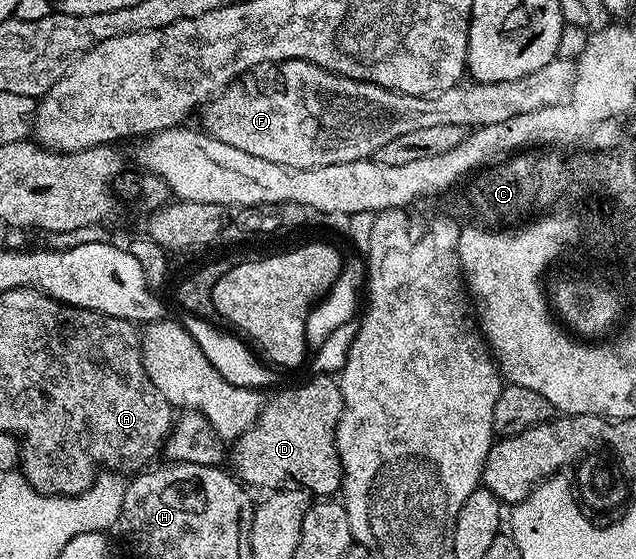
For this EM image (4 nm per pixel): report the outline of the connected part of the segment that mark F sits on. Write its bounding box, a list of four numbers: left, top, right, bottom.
[201,59,573,169]

